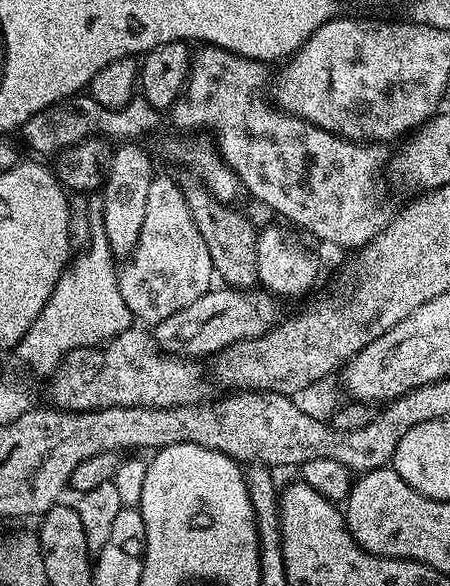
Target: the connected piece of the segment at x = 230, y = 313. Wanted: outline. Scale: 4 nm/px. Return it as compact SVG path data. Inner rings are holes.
M212 287L188 307L154 325L151 334L165 353L189 359L211 358L239 341L253 341L276 328L282 320L281 302L267 291Z

